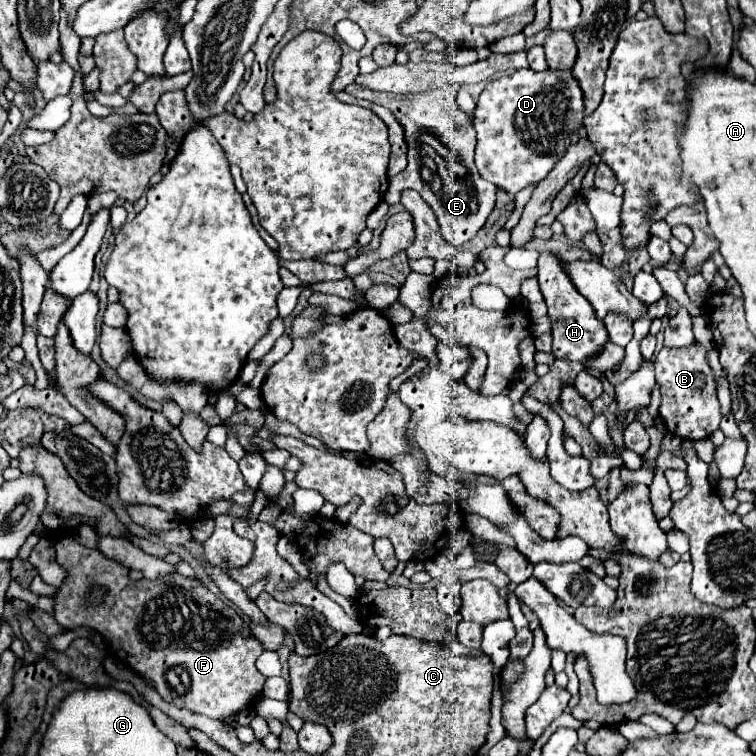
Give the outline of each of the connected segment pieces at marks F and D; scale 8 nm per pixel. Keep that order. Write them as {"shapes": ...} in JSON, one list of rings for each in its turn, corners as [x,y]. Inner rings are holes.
{"shapes":[[[[72,535],[60,537],[54,545],[54,551],[56,563],[66,571],[66,579],[58,587],[54,599],[54,617],[62,627],[92,627],[94,631],[102,633],[112,653],[126,661],[134,671],[150,679],[160,697],[166,697],[176,707],[184,707],[192,713],[224,721],[226,717],[232,717],[234,713],[244,711],[246,707],[252,707],[256,703],[256,697],[262,693],[266,677],[256,669],[254,661],[264,649],[260,649],[260,643],[254,641],[256,637],[242,635],[244,619],[238,615],[238,609],[230,603],[224,603],[216,593],[208,589],[204,581],[190,579],[174,571],[168,573],[168,577],[158,577],[154,581],[140,579],[132,583],[132,579],[128,577],[130,569],[104,557],[98,549],[88,549],[80,545]],[[92,583],[108,589],[106,601],[98,607],[84,605],[84,595],[88,593],[88,587]]],[[[516,71],[512,75],[488,81],[486,89],[480,93],[476,103],[476,167],[484,179],[490,183],[518,193],[530,183],[540,183],[556,165],[556,161],[566,153],[570,137],[580,133],[584,119],[584,93],[572,75],[572,71]]]]}

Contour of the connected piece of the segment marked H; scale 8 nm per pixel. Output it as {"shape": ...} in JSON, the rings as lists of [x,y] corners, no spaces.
{"shape":[[[542,251],[538,257],[538,281],[540,281],[540,291],[544,295],[544,301],[548,305],[548,317],[552,321],[552,353],[558,359],[570,359],[570,361],[580,361],[584,363],[592,353],[600,351],[600,345],[608,341],[608,333],[604,329],[604,323],[596,319],[596,313],[592,305],[574,289],[572,279],[566,275],[564,261],[550,251]]]}

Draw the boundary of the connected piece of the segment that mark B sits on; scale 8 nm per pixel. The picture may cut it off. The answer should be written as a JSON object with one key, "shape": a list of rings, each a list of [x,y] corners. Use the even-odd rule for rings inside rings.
{"shape":[[[698,343],[690,347],[662,347],[654,359],[656,381],[660,385],[660,417],[668,433],[680,439],[706,439],[720,425],[720,407],[716,397],[716,385],[712,379],[712,369],[706,363],[704,347]]]}

